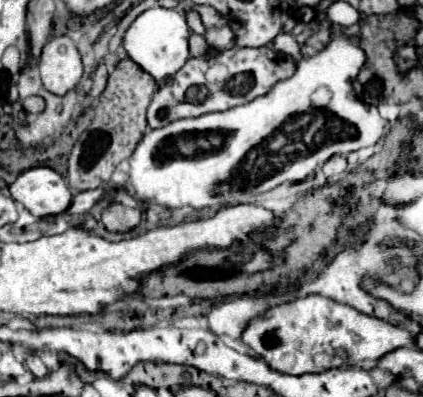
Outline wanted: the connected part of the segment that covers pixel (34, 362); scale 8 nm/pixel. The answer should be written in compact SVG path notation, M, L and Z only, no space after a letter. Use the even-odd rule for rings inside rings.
M28 356L26 368L28 368L36 378L44 378L44 376L48 374L48 368L44 366L44 362L42 362L38 356Z

